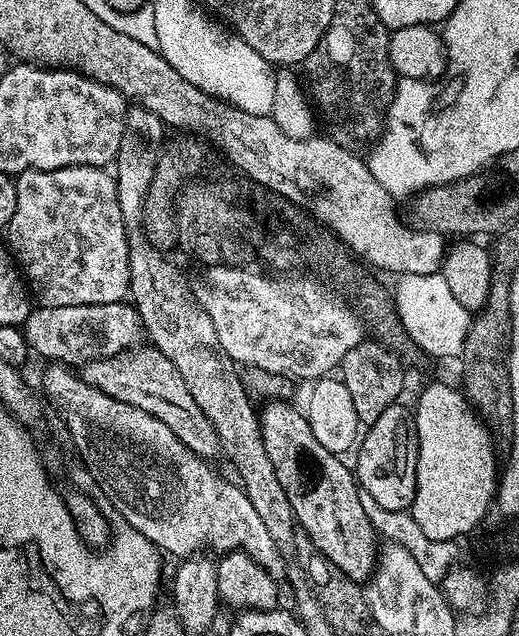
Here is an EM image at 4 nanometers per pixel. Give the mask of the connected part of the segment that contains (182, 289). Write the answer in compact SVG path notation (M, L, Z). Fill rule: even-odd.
M133 105L126 110L125 134L115 160L115 178L119 207L123 214L124 228L127 229L128 263L131 269L129 295L140 313L146 338L182 374L191 397L211 421L220 439L222 454L231 459L239 475L237 479L242 491L274 538L280 555L289 561L297 554L297 524L289 499L275 475L273 463L267 457L260 416L251 405L247 389L237 373L237 364L219 344L214 322L198 302L192 285L190 287L177 266L167 261L168 256L164 252L150 244L144 231L146 197L165 147L165 134L165 123L146 107Z

